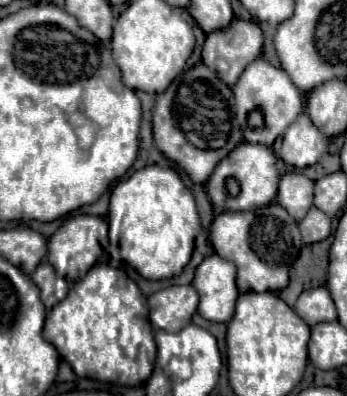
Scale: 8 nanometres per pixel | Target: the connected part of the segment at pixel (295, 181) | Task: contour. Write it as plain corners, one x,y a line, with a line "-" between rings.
290,172
286,176
282,176
280,180
280,188
278,188
278,204
284,206
288,210
288,214
300,222
308,208
312,206
312,198
314,198
314,182
298,172

